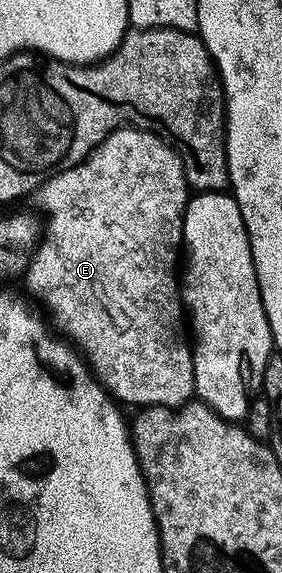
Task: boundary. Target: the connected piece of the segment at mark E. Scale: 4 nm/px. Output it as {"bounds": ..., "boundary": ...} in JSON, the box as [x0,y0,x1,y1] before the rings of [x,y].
{"bounds":[23,126,195,408],"boundary":[[[135,126],[113,129],[82,162],[70,167],[69,170],[61,170],[46,177],[35,194],[35,198],[41,201],[41,210],[46,214],[46,218],[44,216],[43,233],[40,235],[40,241],[37,243],[23,277],[23,283],[29,289],[28,297],[30,299],[38,298],[45,305],[44,313],[47,315],[52,329],[76,347],[81,357],[88,362],[93,377],[109,391],[110,395],[118,403],[130,402],[133,408],[146,406],[176,408],[190,401],[195,394],[193,389],[193,346],[190,335],[187,333],[187,314],[183,309],[179,289],[179,255],[183,250],[181,229],[185,219],[185,206],[189,203],[190,197],[191,187],[185,178],[185,163],[182,162],[180,154],[160,133],[149,128]]]}

